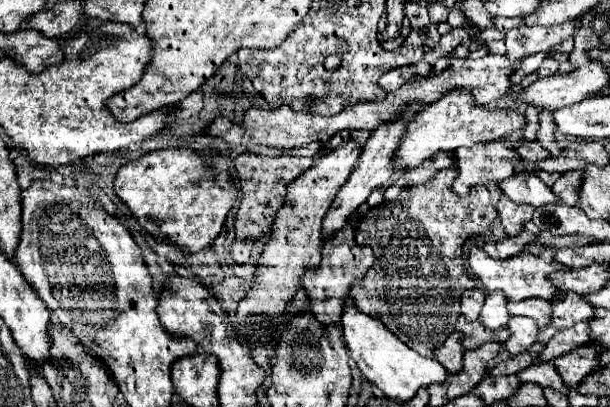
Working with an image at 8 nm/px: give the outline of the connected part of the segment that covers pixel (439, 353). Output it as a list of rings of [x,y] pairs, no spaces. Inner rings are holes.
[[[455,332],[451,338],[447,338],[447,342],[443,346],[439,346],[435,350],[435,360],[439,360],[451,374],[457,374],[461,372],[463,368],[463,334],[461,332]]]

